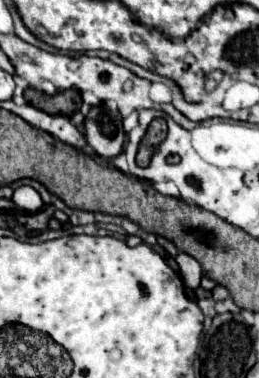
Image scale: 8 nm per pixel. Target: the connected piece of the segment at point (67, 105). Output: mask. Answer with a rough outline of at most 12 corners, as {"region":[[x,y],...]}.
{"region":[[28,87],[24,97],[46,113],[70,115],[82,105],[78,89],[46,95]]}

